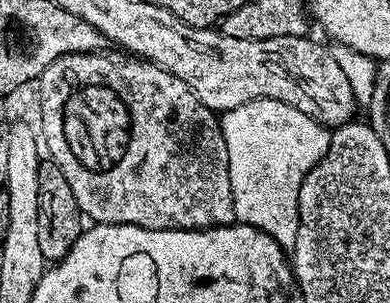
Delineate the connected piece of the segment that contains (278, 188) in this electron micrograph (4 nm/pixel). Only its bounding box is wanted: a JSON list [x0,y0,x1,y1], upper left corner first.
[221,99,320,250]

